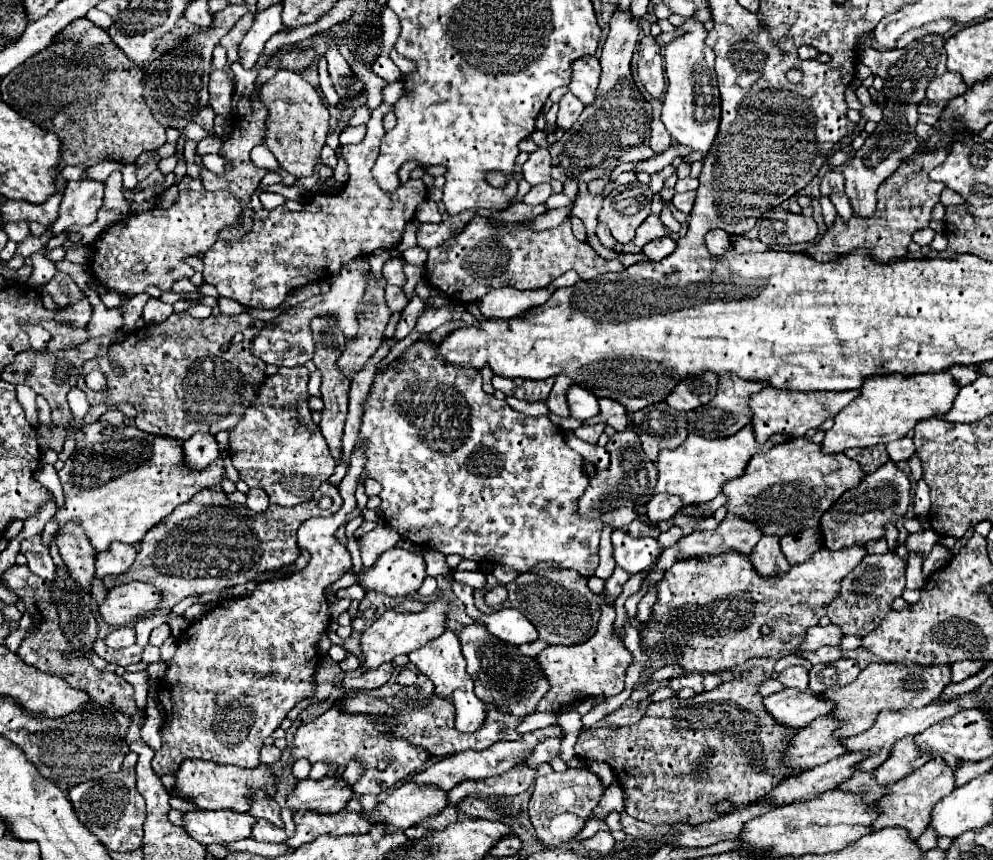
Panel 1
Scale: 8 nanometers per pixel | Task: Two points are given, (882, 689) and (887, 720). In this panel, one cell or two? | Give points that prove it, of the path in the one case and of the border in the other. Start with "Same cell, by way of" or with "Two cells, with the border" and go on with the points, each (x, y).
Two cells, with the border (841, 739), (869, 730), (882, 710), (902, 711), (920, 709), (939, 699)

